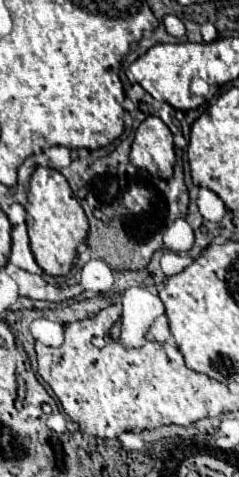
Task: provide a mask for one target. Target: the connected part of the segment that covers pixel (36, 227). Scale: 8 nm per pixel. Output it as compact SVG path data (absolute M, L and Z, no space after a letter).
M36 168L30 178L30 188L27 190L28 204L26 204L26 224L30 236L30 248L38 262L38 266L50 276L68 274L74 258L76 248L80 242L86 240L88 234L88 218L74 198L68 180L54 168Z

